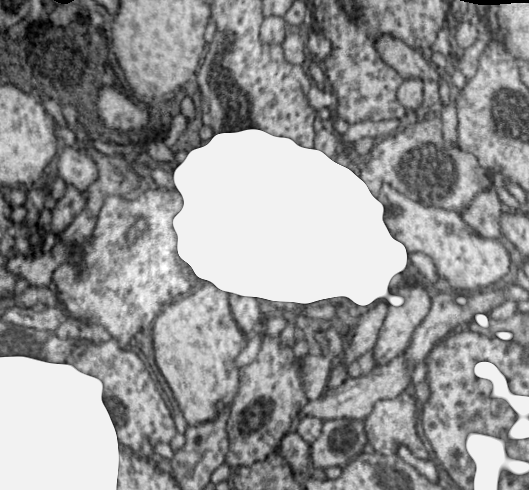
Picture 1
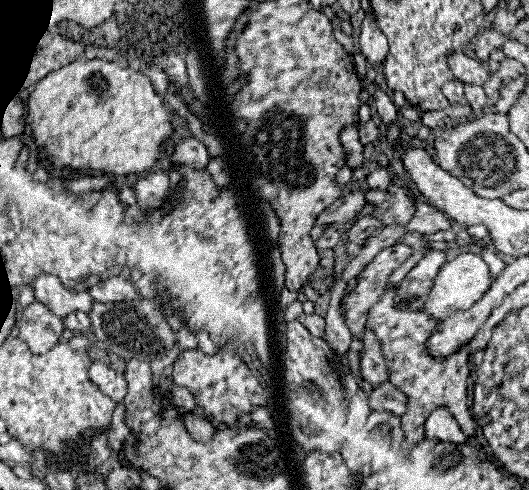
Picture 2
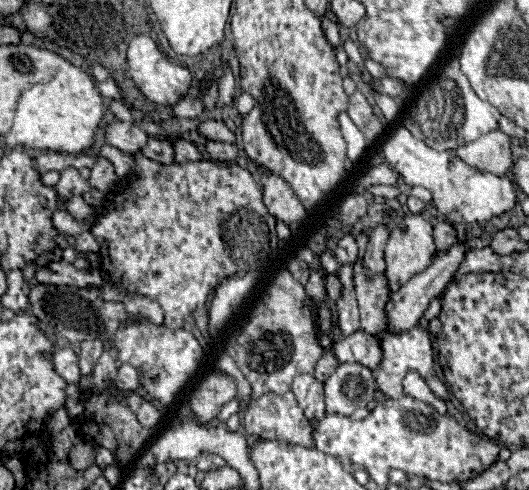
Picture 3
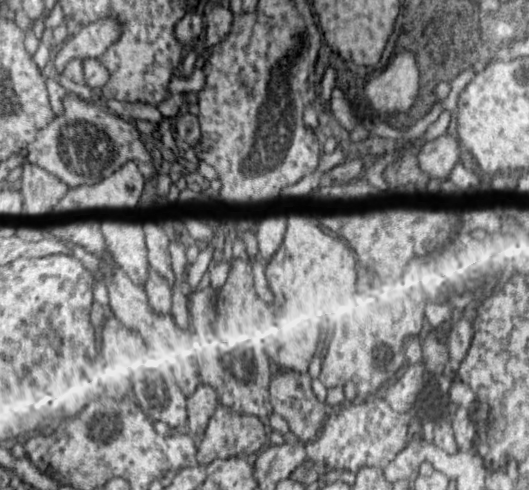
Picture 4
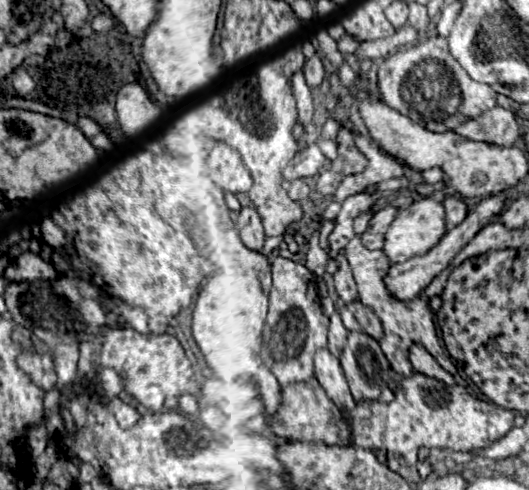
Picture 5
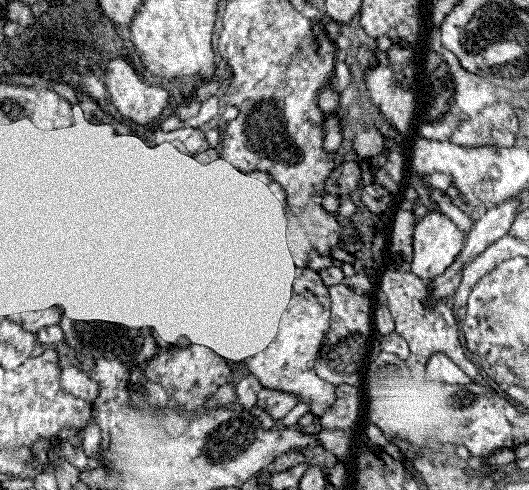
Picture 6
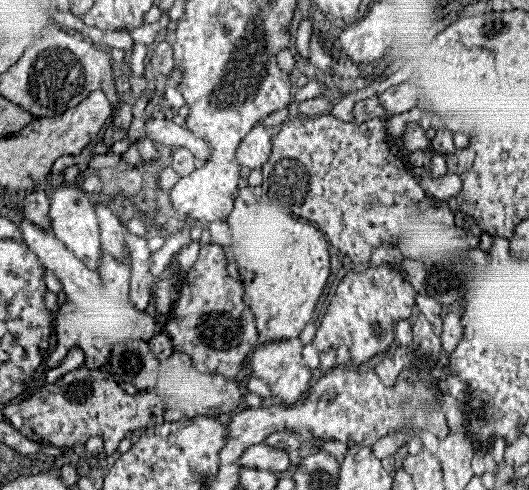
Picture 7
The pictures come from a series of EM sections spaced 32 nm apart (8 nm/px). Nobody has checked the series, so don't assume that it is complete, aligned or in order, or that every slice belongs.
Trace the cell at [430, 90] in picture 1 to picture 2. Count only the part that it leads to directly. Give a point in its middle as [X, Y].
[475, 96]

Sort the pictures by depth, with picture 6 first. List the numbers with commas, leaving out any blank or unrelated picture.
6, 2, 5, 3, 7, 4, 1

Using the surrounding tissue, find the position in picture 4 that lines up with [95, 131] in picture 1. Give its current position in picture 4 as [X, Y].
[420, 110]

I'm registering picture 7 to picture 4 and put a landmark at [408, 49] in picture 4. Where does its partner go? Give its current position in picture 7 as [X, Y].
[385, 4]

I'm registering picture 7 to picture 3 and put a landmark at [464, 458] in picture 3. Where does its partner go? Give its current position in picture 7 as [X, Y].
[37, 421]

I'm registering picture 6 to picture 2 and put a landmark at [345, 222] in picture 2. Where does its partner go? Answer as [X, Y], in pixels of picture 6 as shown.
[351, 192]

